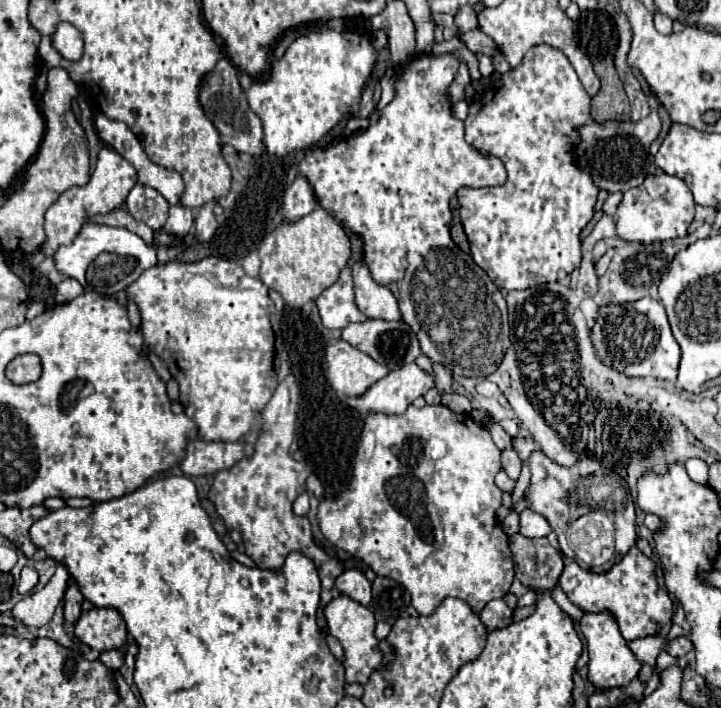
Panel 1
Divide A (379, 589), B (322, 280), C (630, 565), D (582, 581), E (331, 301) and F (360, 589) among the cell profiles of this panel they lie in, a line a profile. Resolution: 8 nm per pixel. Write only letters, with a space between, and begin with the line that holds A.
A
B
C D
E
F

